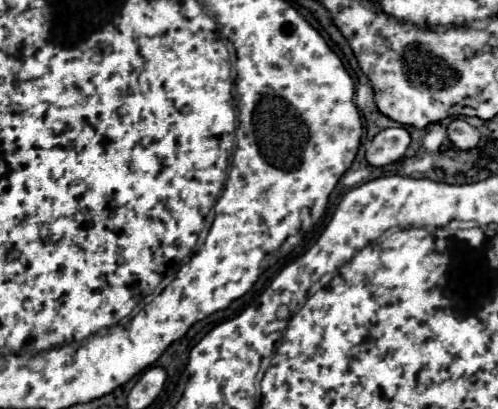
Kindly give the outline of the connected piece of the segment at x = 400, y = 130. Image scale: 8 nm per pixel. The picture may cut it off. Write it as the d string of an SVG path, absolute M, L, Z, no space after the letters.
M403 126L381 130L371 140L371 144L369 144L367 152L365 152L365 158L375 168L393 164L393 162L397 162L397 160L403 158L405 150L409 148L409 142L411 142L409 132Z

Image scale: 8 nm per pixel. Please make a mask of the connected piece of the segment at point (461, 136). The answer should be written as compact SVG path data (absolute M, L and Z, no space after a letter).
M457 118L449 124L447 134L451 138L451 142L459 148L459 150L471 150L479 144L479 132L477 128L473 128L469 122Z

